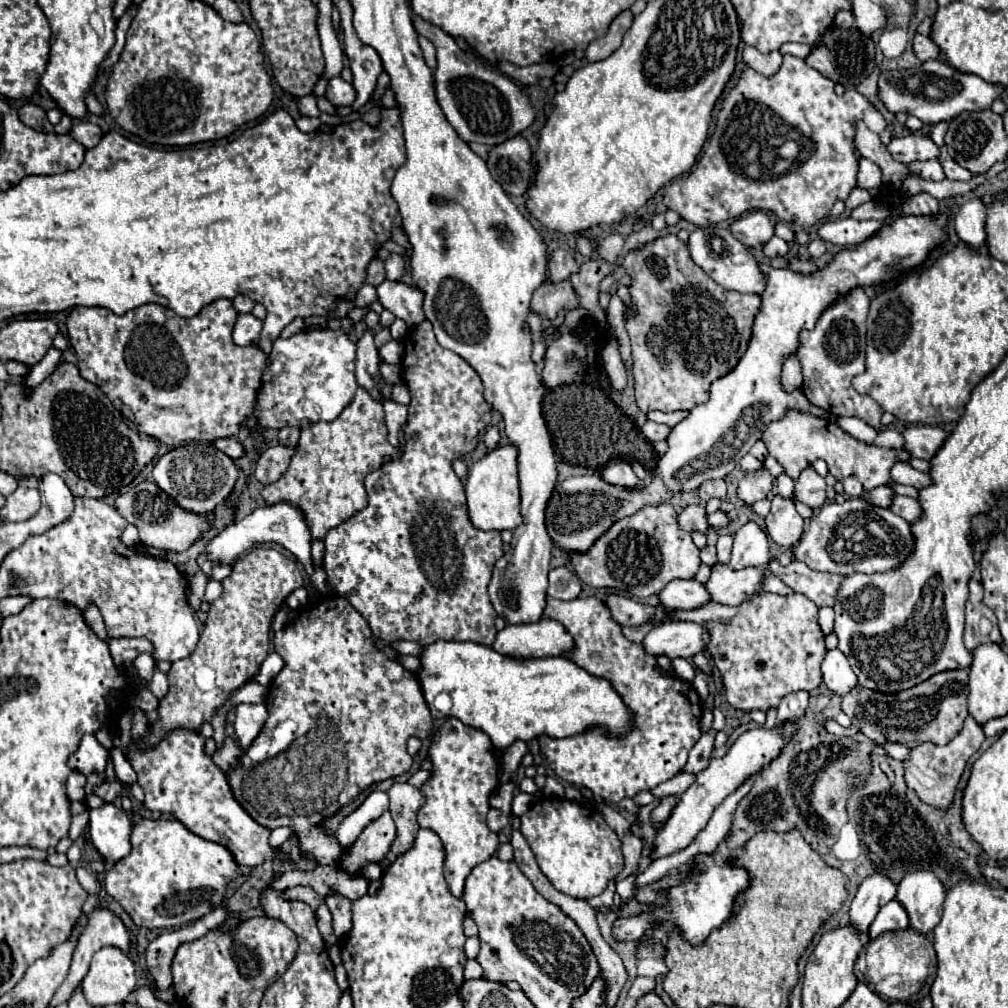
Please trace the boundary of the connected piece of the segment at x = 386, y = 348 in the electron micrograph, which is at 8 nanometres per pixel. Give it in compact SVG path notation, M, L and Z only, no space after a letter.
M392 340L380 348L380 360L386 364L400 364L402 362L402 346L398 340Z

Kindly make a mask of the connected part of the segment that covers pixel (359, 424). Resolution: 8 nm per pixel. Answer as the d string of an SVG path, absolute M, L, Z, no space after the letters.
M360 386L354 400L336 420L318 422L302 430L290 466L276 482L262 488L262 498L266 504L288 502L300 508L312 538L324 538L330 528L338 526L366 506L366 474L378 470L384 462L400 458L400 450L390 446L386 434L388 430L384 424L382 404Z

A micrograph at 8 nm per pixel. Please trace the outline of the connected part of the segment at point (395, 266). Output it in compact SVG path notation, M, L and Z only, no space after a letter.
M390 254L390 258L384 262L384 266L386 266L386 278L388 280L400 280L406 274L404 258L398 254Z

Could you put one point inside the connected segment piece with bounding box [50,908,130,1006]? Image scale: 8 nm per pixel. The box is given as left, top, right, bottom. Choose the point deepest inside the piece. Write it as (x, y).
(104, 928)

